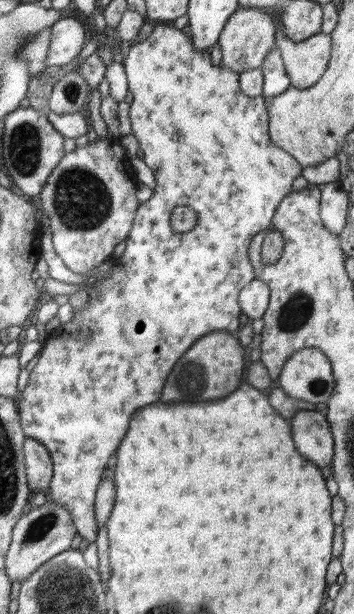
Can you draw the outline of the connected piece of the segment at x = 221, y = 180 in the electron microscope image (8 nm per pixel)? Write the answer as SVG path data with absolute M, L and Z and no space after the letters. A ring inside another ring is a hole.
M165 23L153 27L152 34L146 41L137 42L133 47L124 49L123 66L127 75L130 93L133 93L133 101L130 106L130 121L132 122L131 134L136 137L142 155L143 162L153 171L156 187L153 189L151 198L139 204L134 223L126 239L126 249L120 263L122 266L114 266L108 277L89 278L86 285L91 285L88 292L89 299L83 308L74 309L73 317L67 323L48 333L47 340L41 348L40 358L35 368L30 372L29 380L25 389L18 399L18 411L21 428L25 437L31 437L39 441L47 449L53 462L53 477L48 487L49 499L58 505L63 505L72 516L74 528L82 536L85 543L94 543L99 532L95 516L95 496L98 485L102 480L102 474L106 471L108 460L117 451L130 417L136 409L154 403L160 399L164 381L168 373L172 371L174 364L184 353L188 351L200 339L202 335L216 330L226 330L235 333L240 328L241 309L238 296L240 290L246 287L255 278L255 273L250 261L248 261L248 248L252 238L262 231L266 231L263 241L263 260L266 265L276 264L284 251L284 238L281 231L277 231L273 225L274 211L279 203L292 192L292 183L296 177L300 177L302 166L288 152L272 143L269 136L269 114L265 104L264 96L248 97L240 91L239 73L225 67L214 66L211 55L204 50L196 50L192 46L192 39L182 30L175 29L171 23ZM177 205L187 205L197 213L197 225L186 233L176 233L171 226L171 211Z

